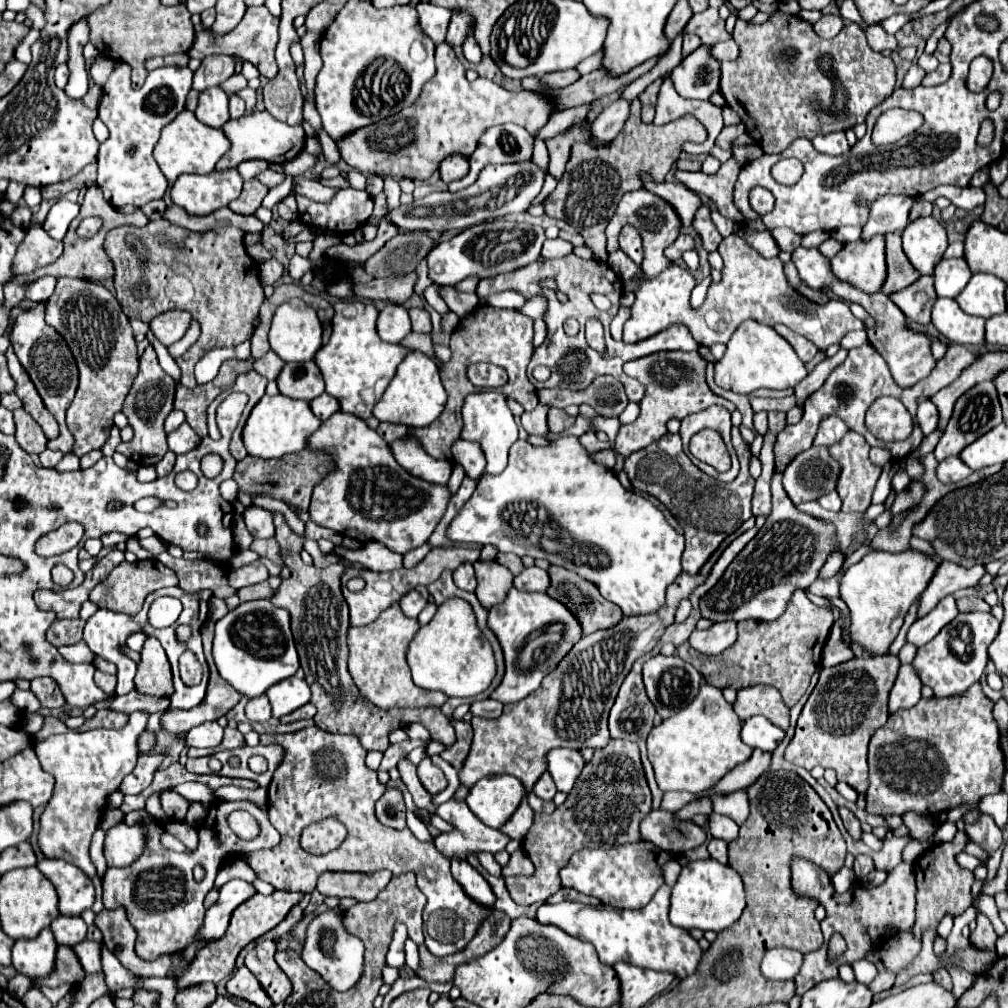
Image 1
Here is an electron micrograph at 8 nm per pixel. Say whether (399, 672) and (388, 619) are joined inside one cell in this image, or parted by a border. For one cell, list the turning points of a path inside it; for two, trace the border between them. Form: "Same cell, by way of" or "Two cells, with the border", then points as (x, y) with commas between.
Same cell, by way of (388, 646)

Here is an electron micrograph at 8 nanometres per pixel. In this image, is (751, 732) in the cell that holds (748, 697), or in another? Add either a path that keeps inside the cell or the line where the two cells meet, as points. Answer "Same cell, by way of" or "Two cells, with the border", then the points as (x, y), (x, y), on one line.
Two cells, with the border (742, 721), (745, 721), (747, 720), (747, 718), (752, 718), (755, 716), (766, 716), (773, 724), (780, 726), (783, 730), (786, 731)

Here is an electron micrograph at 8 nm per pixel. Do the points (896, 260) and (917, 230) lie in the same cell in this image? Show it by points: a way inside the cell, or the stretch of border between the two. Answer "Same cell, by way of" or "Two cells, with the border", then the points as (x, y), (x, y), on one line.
Two cells, with the border (901, 232), (904, 253), (913, 265), (913, 268), (920, 275)

